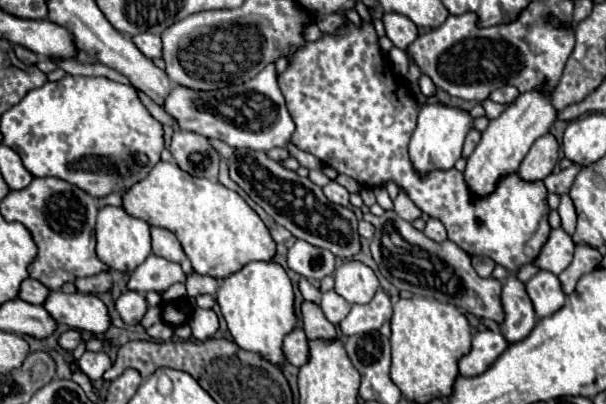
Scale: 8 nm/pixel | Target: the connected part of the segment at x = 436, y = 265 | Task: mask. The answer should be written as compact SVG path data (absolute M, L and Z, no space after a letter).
M393 210L385 212L383 216L365 214L363 218L375 226L371 254L379 264L379 272L397 290L405 290L415 296L437 300L443 304L453 304L479 318L491 318L497 324L503 324L505 314L501 306L501 282L495 278L479 278L471 266L471 256L467 252L463 252L451 240L429 240L423 232L415 230Z

